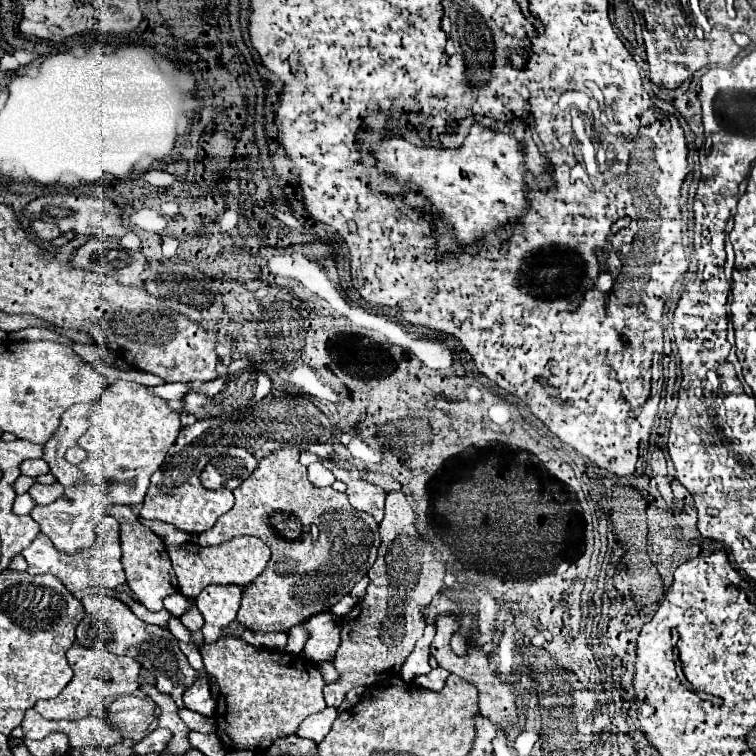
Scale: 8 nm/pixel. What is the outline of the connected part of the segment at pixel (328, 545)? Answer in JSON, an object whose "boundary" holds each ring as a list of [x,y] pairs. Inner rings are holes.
{"boundary":[[[292,446],[280,448],[260,460],[252,476],[242,482],[238,490],[234,490],[234,508],[226,512],[226,516],[218,518],[218,524],[214,524],[210,532],[196,536],[200,546],[218,546],[234,536],[256,536],[270,546],[272,558],[262,574],[258,574],[258,578],[244,588],[242,606],[236,616],[236,620],[252,632],[288,632],[292,626],[330,610],[342,596],[350,594],[354,584],[358,584],[372,568],[380,546],[376,520],[380,522],[384,516],[386,492],[380,486],[352,476],[344,468],[332,466],[330,460],[326,462],[336,478],[348,486],[348,496],[330,486],[316,488],[310,484],[308,470],[298,458],[300,450]],[[298,520],[302,524],[300,540],[286,540],[282,536],[284,528],[296,528]],[[310,524],[318,526],[318,538],[312,538]]]}

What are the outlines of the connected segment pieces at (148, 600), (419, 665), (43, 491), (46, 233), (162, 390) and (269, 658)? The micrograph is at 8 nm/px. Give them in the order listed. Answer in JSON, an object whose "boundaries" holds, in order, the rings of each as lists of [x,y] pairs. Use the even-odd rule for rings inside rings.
{"boundaries":[[[[108,504],[106,514],[120,520],[120,544],[122,544],[122,566],[126,572],[126,582],[130,590],[136,594],[136,598],[150,610],[158,612],[162,610],[162,600],[174,592],[178,592],[178,582],[166,552],[164,542],[144,524],[138,522],[138,516],[134,514],[134,506],[120,506],[120,504]]],[[[426,626],[424,636],[418,640],[414,652],[408,656],[408,660],[402,668],[406,682],[410,682],[414,676],[420,676],[420,674],[432,670],[428,664],[428,656],[430,656],[430,642],[434,640],[434,634],[436,634],[436,626]]],[[[60,482],[52,484],[52,486],[44,486],[44,484],[34,484],[30,490],[30,496],[36,500],[36,504],[52,504],[54,500],[58,500],[64,494],[64,486]]],[[[34,220],[32,230],[36,232],[36,236],[40,240],[54,240],[54,238],[58,238],[62,234],[60,228],[54,226],[54,222],[46,222],[46,220]]],[[[162,384],[150,388],[154,394],[162,396],[164,400],[184,400],[184,396],[192,390],[190,384]]],[[[220,636],[214,644],[202,644],[200,652],[206,672],[220,684],[222,696],[218,700],[216,720],[220,740],[228,748],[270,748],[276,738],[294,734],[304,718],[326,708],[322,696],[322,676],[318,668],[312,662],[302,660],[302,656],[258,650],[234,636]]]]}

